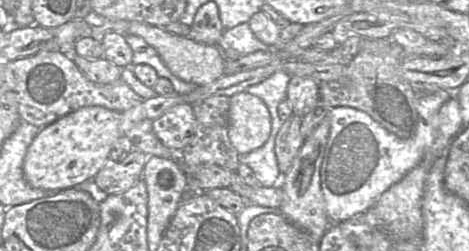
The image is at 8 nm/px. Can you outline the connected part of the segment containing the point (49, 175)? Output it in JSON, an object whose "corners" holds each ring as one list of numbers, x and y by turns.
{"corners":[[289,60,283,64,269,64,233,75,223,75,209,84,197,86,195,90,187,94,172,92,164,96,156,95,124,112,113,111,101,106,81,107,40,129,24,157,24,177,28,184,34,188,49,191,73,188,84,181,93,180,109,158,109,152,114,142,120,136,125,136,125,132,141,120,157,119,169,108,178,104,193,104,198,100,216,95,232,97,239,92,245,92,249,86,264,81,278,71,290,76,309,77,317,82,325,82,338,79,347,65,341,63,303,63]]}

